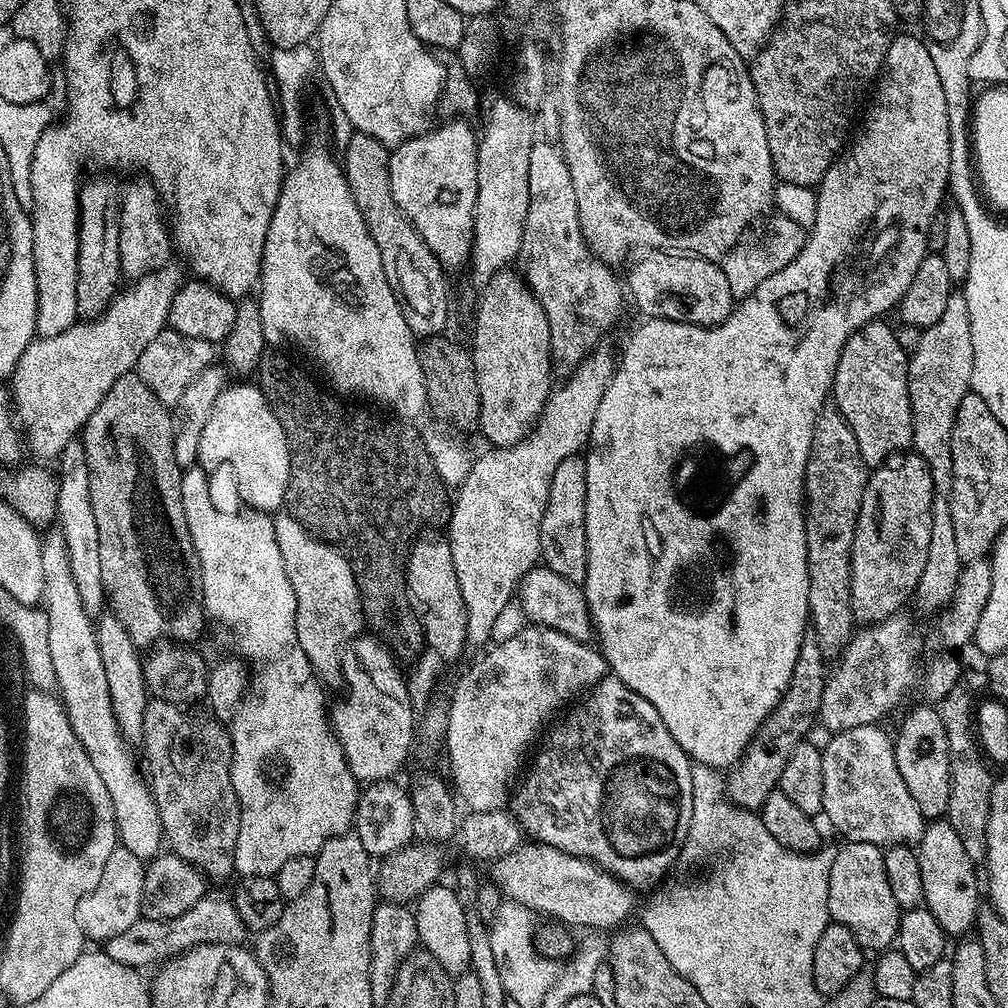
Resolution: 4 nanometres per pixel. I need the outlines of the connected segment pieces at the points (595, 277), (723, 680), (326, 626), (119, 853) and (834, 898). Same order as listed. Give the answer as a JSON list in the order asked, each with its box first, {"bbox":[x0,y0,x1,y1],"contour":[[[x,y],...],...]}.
[{"bbox":[518,138,626,378],"contour":[[[537,138],[530,150],[530,206],[526,210],[518,268],[528,289],[536,295],[536,301],[542,310],[546,310],[546,322],[550,322],[550,350],[555,375],[567,378],[591,352],[597,351],[599,344],[596,343],[619,322],[626,292],[621,277],[619,280],[612,273],[615,271],[588,249],[578,216],[578,202],[574,198],[574,178],[570,178],[570,166],[566,166],[563,151],[544,138]]]},{"bbox":[582,35,952,770],"contour":[[[893,35],[884,67],[874,88],[876,97],[873,98],[872,105],[868,108],[868,117],[864,120],[864,129],[861,130],[860,137],[847,145],[843,155],[828,167],[826,174],[820,179],[816,192],[816,221],[813,222],[810,235],[805,239],[798,255],[785,268],[761,282],[750,295],[743,297],[733,307],[732,313],[712,328],[673,320],[645,319],[645,324],[629,338],[624,353],[618,356],[617,370],[594,414],[592,435],[586,448],[588,569],[582,587],[590,606],[598,648],[608,662],[611,675],[630,686],[630,690],[642,694],[642,698],[646,698],[646,702],[650,702],[650,706],[654,706],[654,710],[662,714],[662,722],[666,722],[666,730],[670,730],[674,742],[678,742],[684,753],[697,764],[709,764],[711,768],[719,770],[731,769],[788,690],[800,644],[810,624],[804,475],[812,445],[814,422],[829,399],[838,358],[850,334],[899,305],[918,266],[929,251],[928,228],[937,212],[941,211],[940,203],[944,200],[944,192],[946,196],[950,188],[948,171],[952,147],[946,94],[934,66],[932,51],[921,40],[916,36]]]},{"bbox":[286,535,364,685],"contour":[[[309,535],[308,560],[301,564],[286,563],[290,586],[294,586],[296,599],[296,629],[298,642],[311,662],[317,677],[330,685],[340,684],[343,679],[343,661],[340,650],[364,627],[360,591],[356,578],[345,558],[332,554],[329,544],[318,536]]]},{"bbox":[76,846,145,942],"contour":[[[118,846],[114,854],[110,854],[106,867],[102,869],[102,878],[98,878],[98,886],[94,886],[90,894],[83,896],[76,907],[76,921],[84,937],[89,941],[103,942],[114,938],[114,934],[122,934],[122,930],[130,930],[130,926],[134,926],[134,922],[141,919],[140,907],[142,906],[145,867],[145,861],[134,858],[134,854],[130,854],[130,850],[126,850],[123,846]]]},{"bbox":[828,842,902,949],"contour":[[[848,842],[843,846],[844,849],[836,852],[830,868],[828,915],[835,923],[846,926],[861,948],[891,949],[900,929],[902,910],[890,891],[884,853],[876,844],[866,842]]]}]

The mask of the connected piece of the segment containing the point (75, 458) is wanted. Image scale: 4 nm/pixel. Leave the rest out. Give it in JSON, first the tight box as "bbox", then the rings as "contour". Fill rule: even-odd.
{"bbox":[58,443,106,618],"contour":[[[83,443],[68,444],[66,450],[60,453],[58,463],[58,526],[65,536],[65,546],[69,550],[70,566],[81,594],[82,606],[90,617],[96,618],[105,611],[106,593],[102,582],[102,557],[98,554],[98,521],[94,518],[94,506],[90,502],[90,470]]]}

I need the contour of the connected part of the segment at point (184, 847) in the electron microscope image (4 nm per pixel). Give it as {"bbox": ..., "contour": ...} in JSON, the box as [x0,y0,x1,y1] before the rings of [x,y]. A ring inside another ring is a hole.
{"bbox":[142,699,240,882],"contour":[[[149,699],[144,719],[142,751],[148,759],[146,776],[161,818],[167,847],[186,862],[193,864],[209,881],[215,882],[233,875],[234,846],[238,842],[240,825],[240,803],[232,781],[232,733],[215,718],[207,715],[191,716],[188,712],[191,711],[166,699]]]}

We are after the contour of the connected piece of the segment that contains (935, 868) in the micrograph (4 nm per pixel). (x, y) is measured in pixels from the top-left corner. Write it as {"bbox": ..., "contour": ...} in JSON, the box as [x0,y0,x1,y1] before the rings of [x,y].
{"bbox":[918,818,982,937],"contour":[[[941,818],[929,823],[924,830],[924,837],[920,839],[918,851],[918,866],[922,866],[922,890],[924,891],[924,904],[932,911],[934,918],[942,926],[942,930],[949,937],[960,936],[973,931],[976,923],[976,912],[982,906],[982,880],[976,877],[977,865],[973,864],[970,854],[966,854],[966,849],[962,847],[962,842],[958,838],[954,826],[950,826],[947,819]]]}

